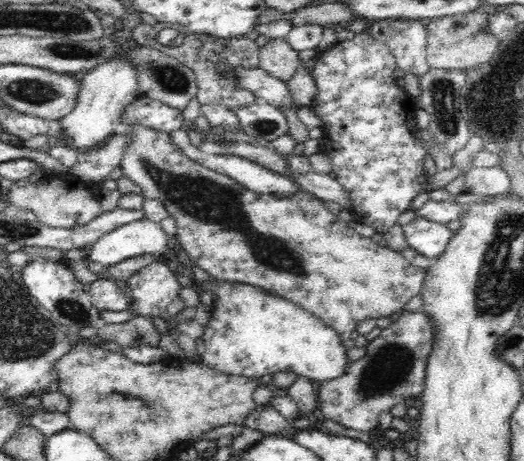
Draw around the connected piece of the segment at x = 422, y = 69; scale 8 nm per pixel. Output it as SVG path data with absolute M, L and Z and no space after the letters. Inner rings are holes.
M384 19L376 21L370 26L370 35L389 47L389 50L395 55L396 66L405 73L413 74L421 79L430 70L426 59L426 27L424 20Z

